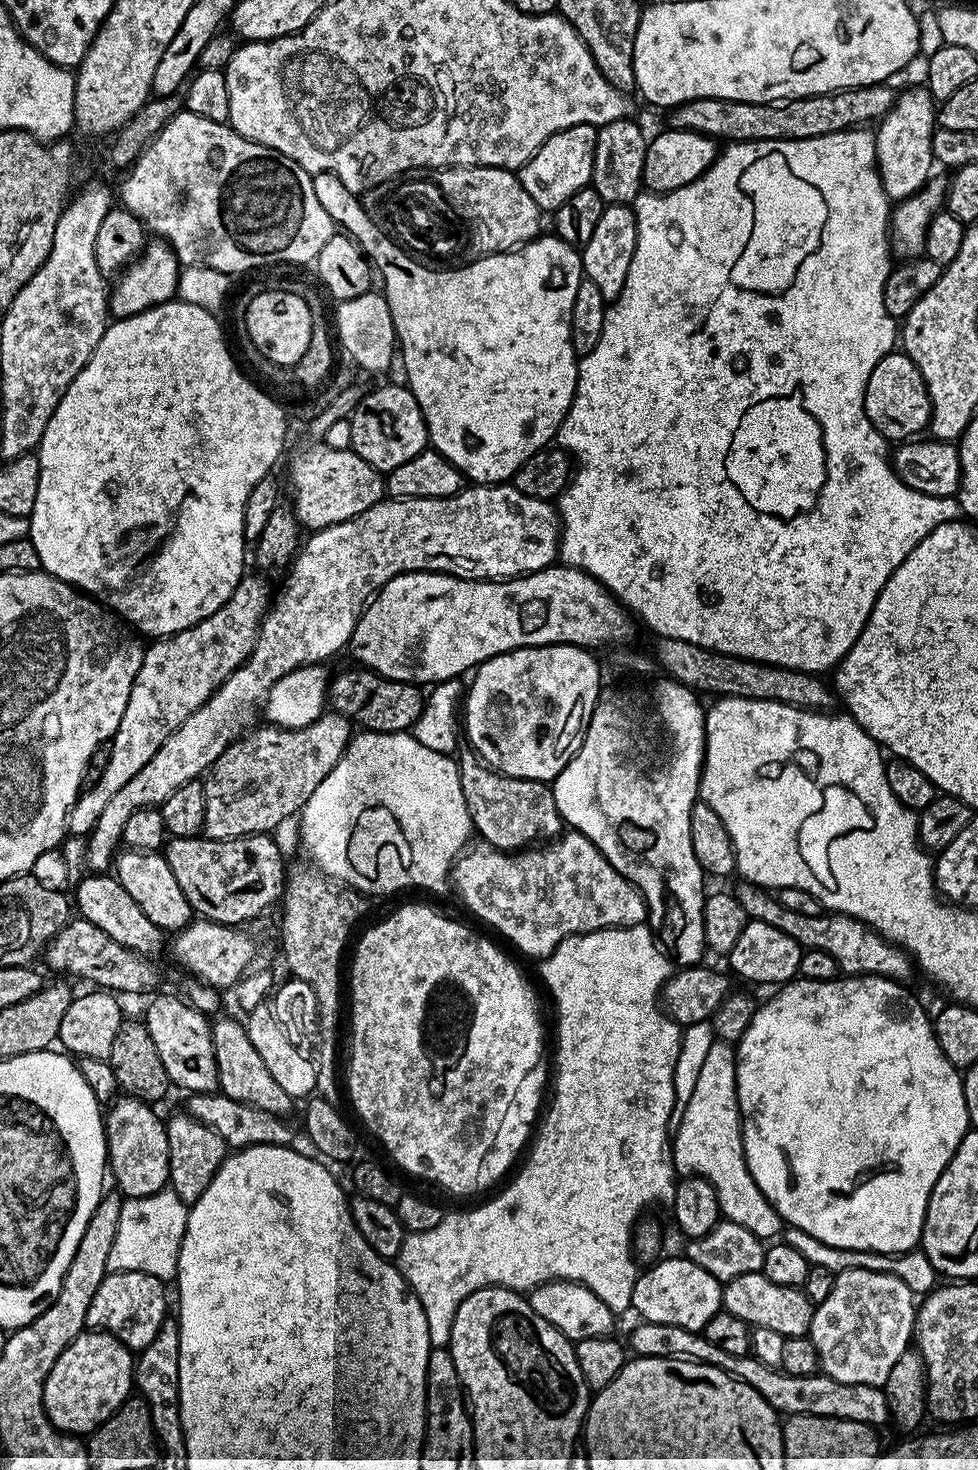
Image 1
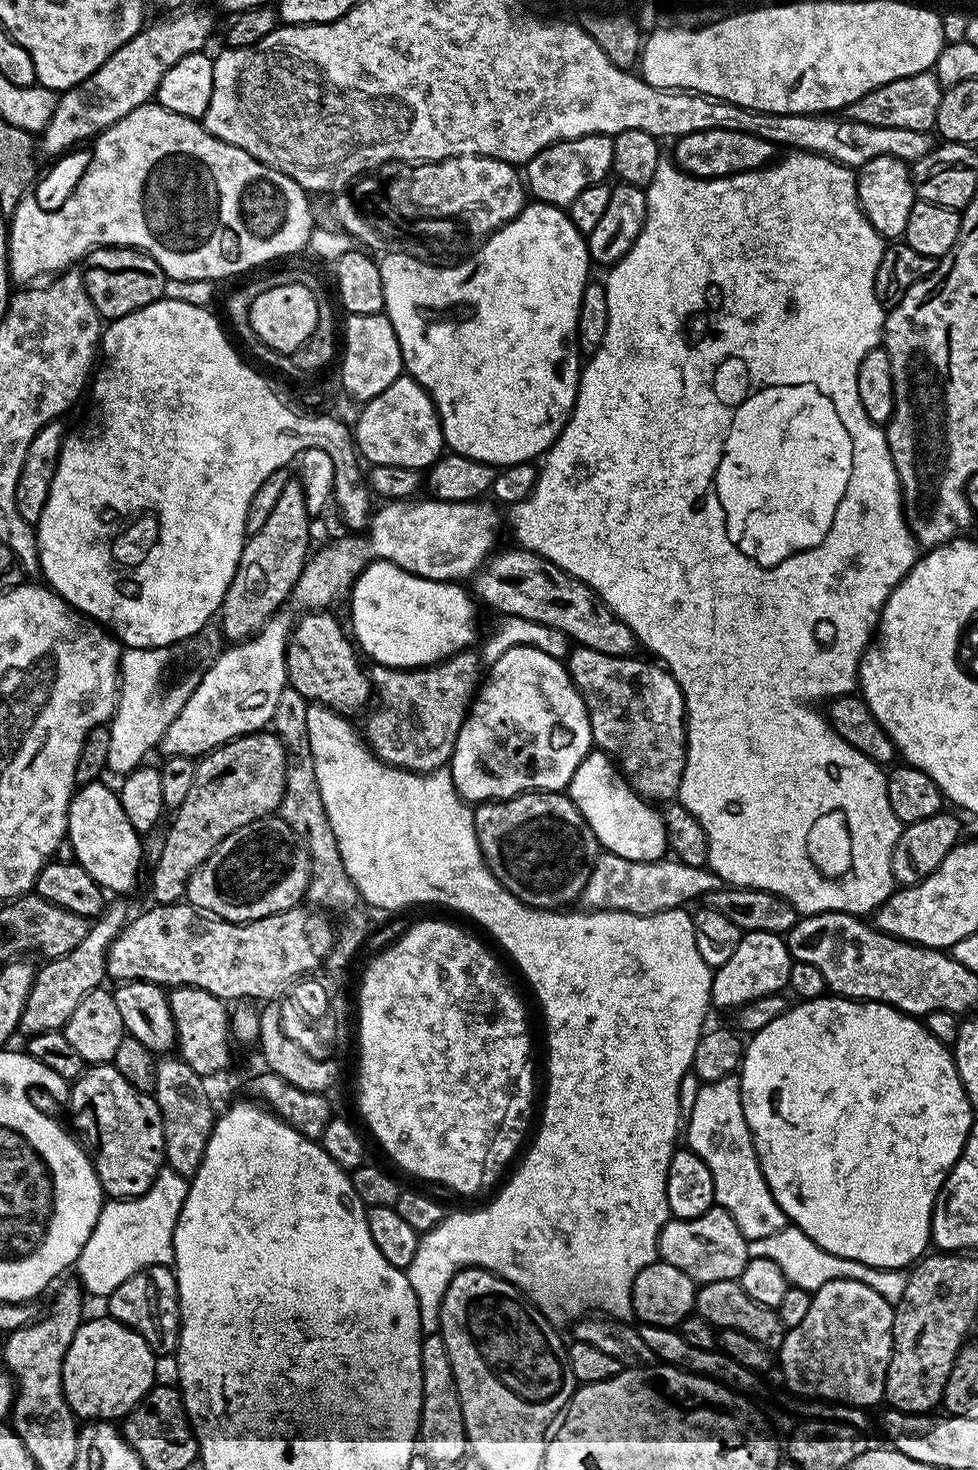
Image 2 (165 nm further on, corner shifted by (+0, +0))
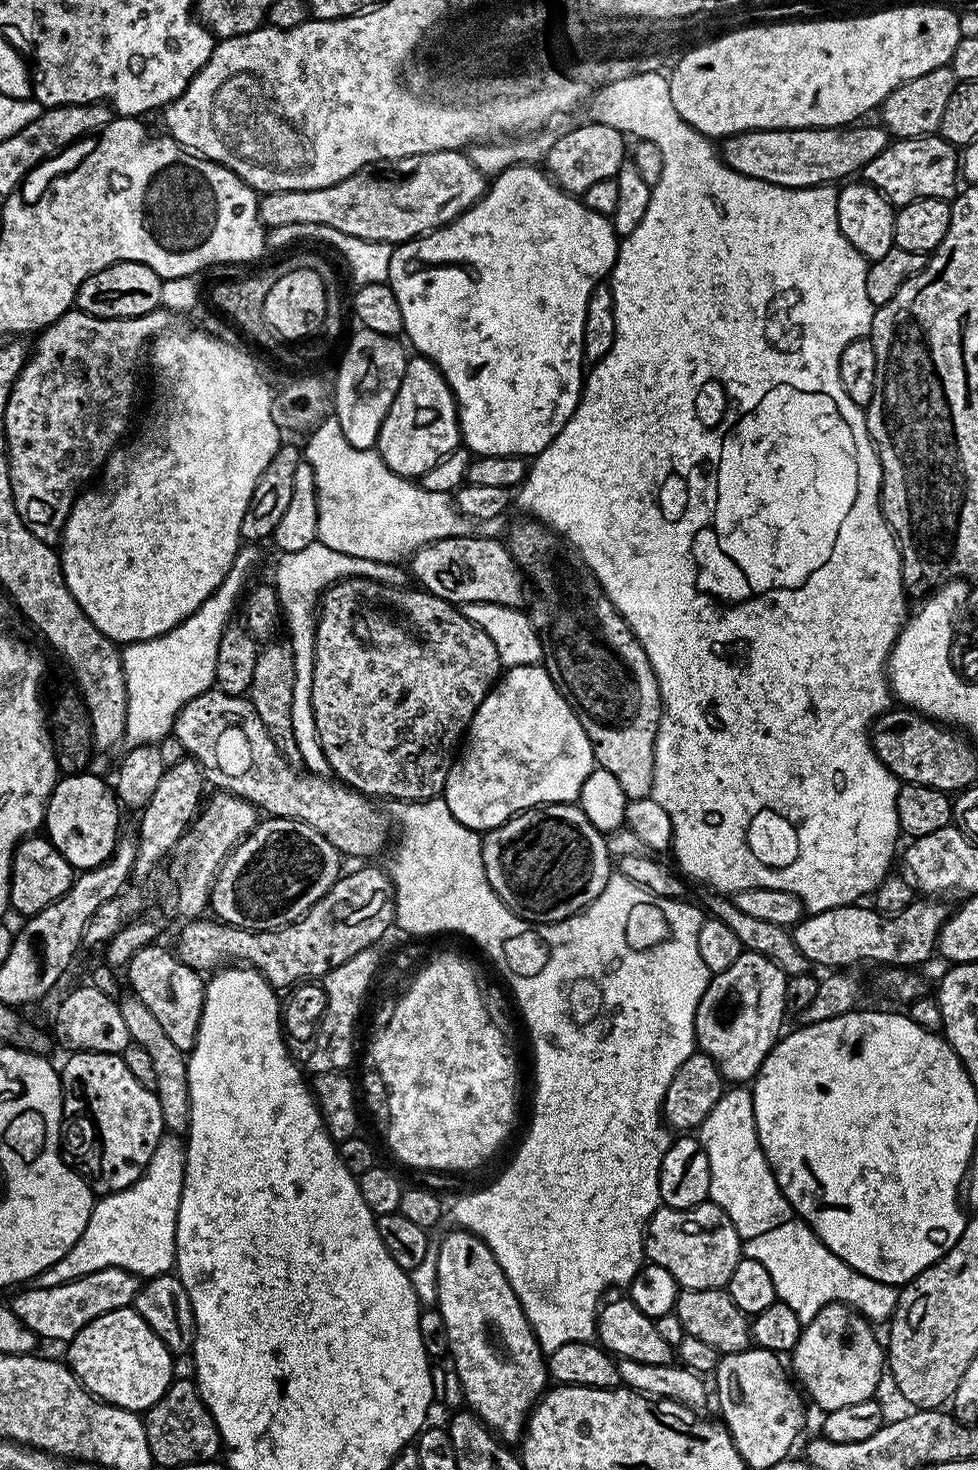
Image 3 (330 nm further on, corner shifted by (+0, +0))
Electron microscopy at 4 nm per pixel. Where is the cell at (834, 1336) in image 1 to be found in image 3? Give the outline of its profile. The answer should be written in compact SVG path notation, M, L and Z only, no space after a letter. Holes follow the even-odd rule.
M830 1304L818 1310L814 1319L805 1323L800 1329L800 1337L790 1354L791 1371L796 1371L795 1379L799 1387L806 1393L807 1399L820 1407L824 1412L842 1410L842 1406L854 1406L854 1402L866 1402L877 1395L876 1387L880 1379L886 1376L886 1348L876 1337L873 1325L865 1316L861 1316L855 1308L847 1304Z

